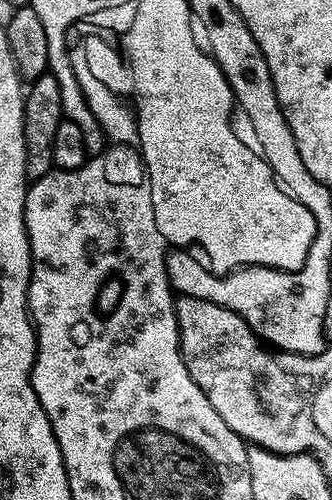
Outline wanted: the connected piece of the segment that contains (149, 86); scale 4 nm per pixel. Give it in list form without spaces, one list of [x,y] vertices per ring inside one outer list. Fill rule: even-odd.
[[[222,75],[221,78],[136,78],[129,82],[116,82],[112,78],[103,78],[102,81],[107,84],[108,92],[116,98],[121,98],[125,104],[134,109],[136,131],[140,137],[138,150],[143,157],[144,167],[148,170],[150,196],[154,200],[154,216],[158,224],[158,232],[162,232],[165,243],[169,247],[192,248],[188,246],[200,246],[201,252],[199,251],[199,253],[206,259],[206,265],[213,274],[230,274],[232,271],[240,269],[241,266],[266,266],[270,270],[291,272],[300,270],[302,264],[306,264],[310,244],[316,235],[314,216],[308,211],[307,206],[301,204],[296,197],[288,193],[281,183],[277,182],[276,175],[272,173],[263,154],[257,152],[251,145],[248,147],[236,135],[236,130],[232,127],[232,110],[234,111],[232,84],[226,80],[225,75]],[[204,99],[209,99],[216,104],[216,108],[208,109],[201,106],[199,102]]]

